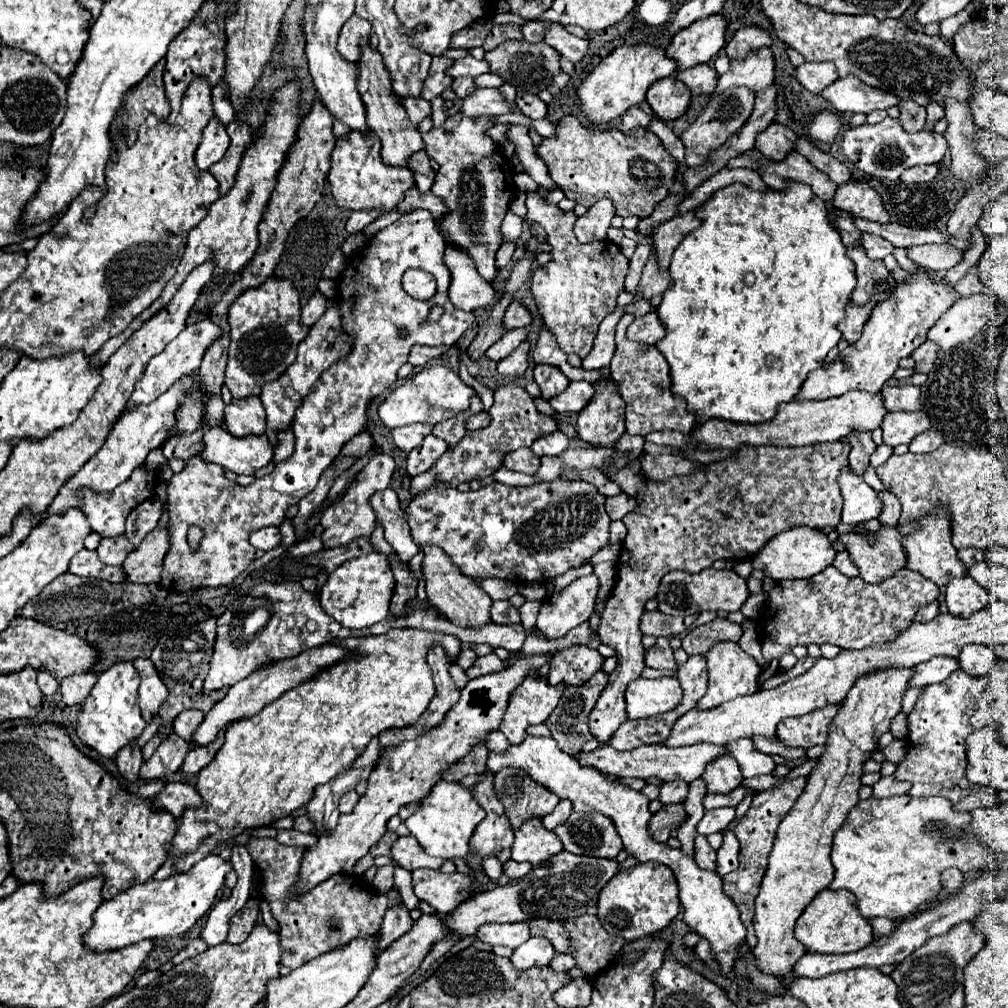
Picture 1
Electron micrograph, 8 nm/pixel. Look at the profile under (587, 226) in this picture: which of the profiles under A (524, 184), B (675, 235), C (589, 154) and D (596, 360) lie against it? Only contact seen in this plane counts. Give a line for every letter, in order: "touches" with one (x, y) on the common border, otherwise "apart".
A: apart
B: apart
C: touches (605, 197)
D: apart

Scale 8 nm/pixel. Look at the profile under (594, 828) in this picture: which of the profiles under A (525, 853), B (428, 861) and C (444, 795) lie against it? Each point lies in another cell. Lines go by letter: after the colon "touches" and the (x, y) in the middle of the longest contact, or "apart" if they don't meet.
A: touches (558, 838)
B: apart
C: apart

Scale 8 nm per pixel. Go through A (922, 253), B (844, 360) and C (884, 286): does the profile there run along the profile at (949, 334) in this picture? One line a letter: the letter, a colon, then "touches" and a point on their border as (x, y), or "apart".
A: apart
B: touches (939, 318)
C: apart

